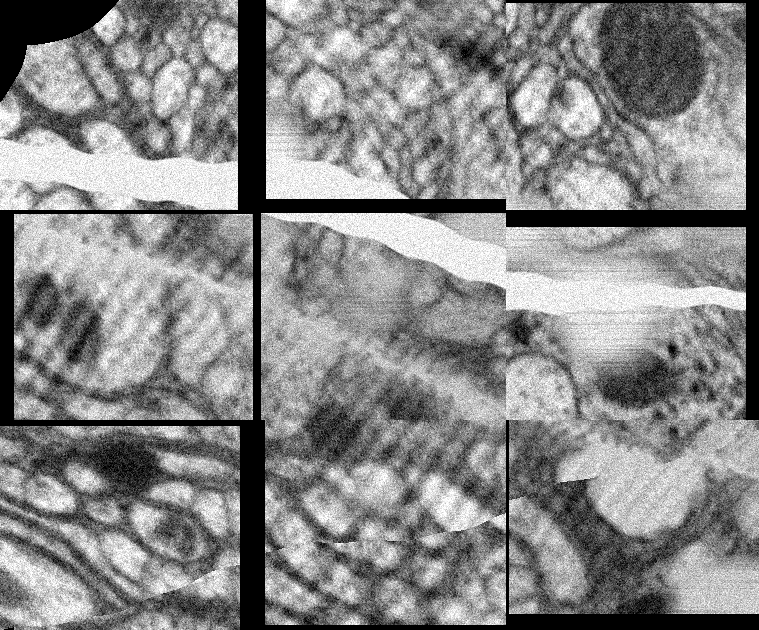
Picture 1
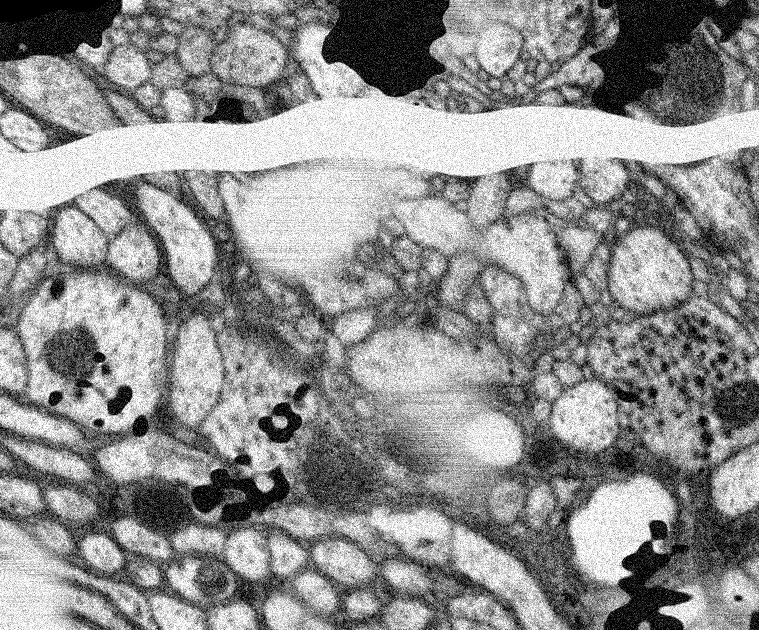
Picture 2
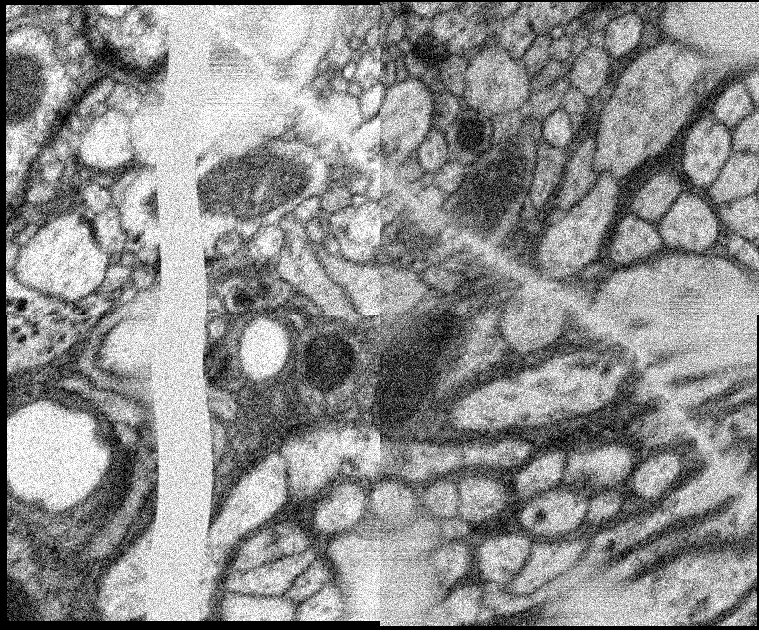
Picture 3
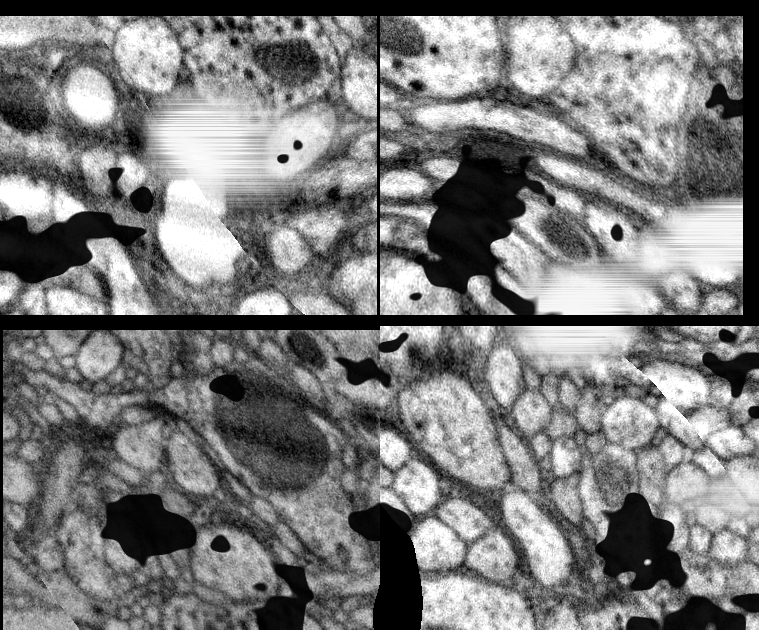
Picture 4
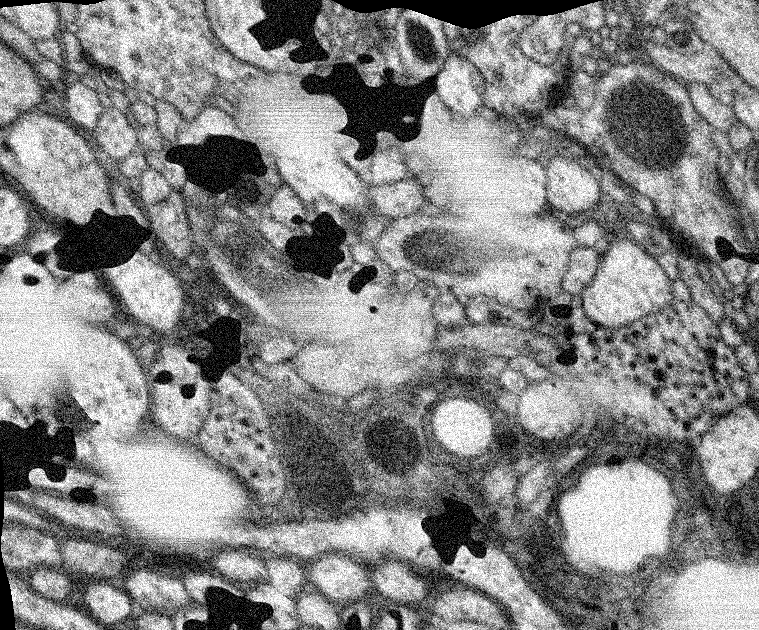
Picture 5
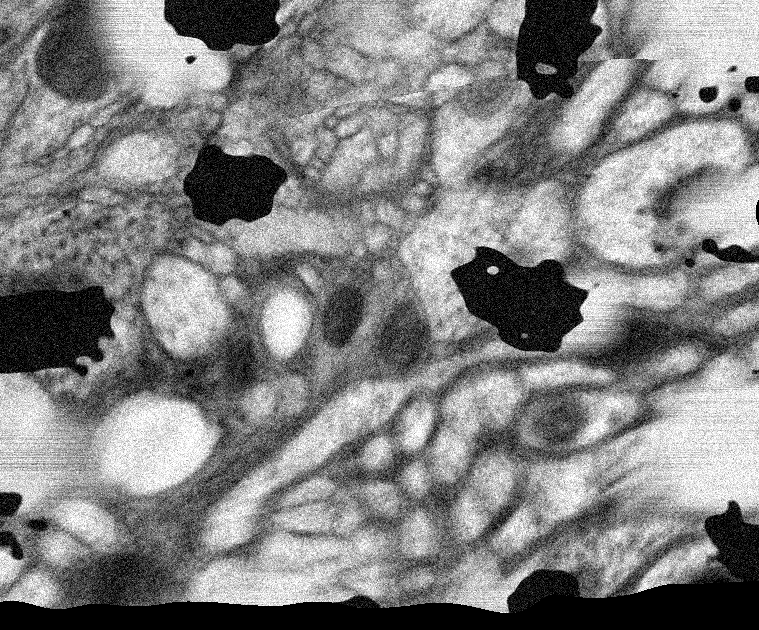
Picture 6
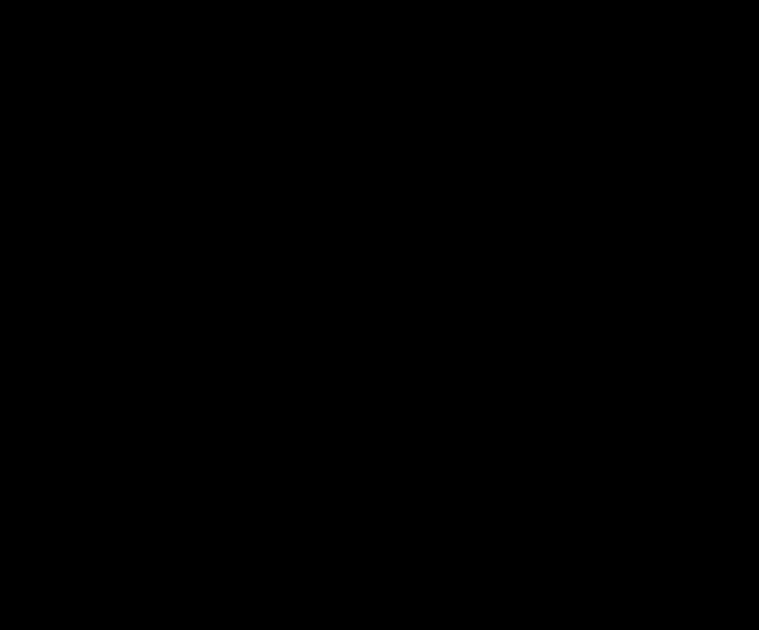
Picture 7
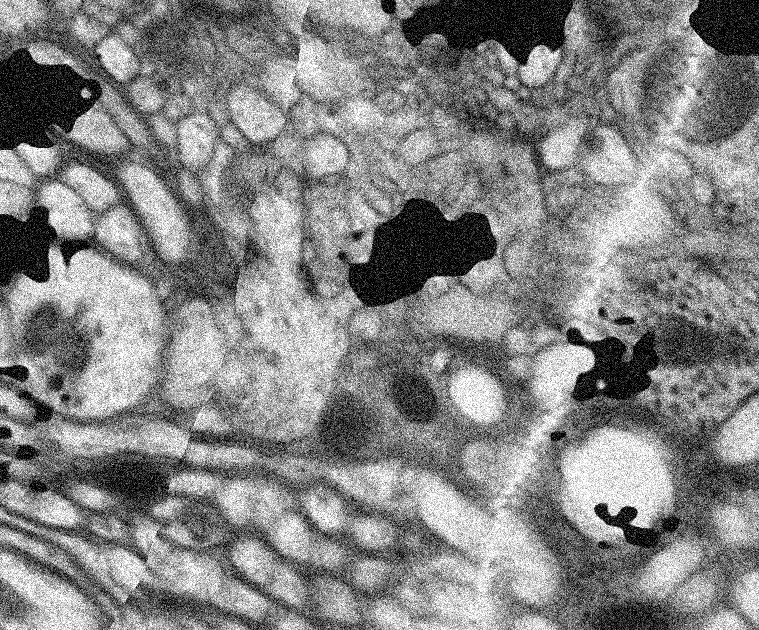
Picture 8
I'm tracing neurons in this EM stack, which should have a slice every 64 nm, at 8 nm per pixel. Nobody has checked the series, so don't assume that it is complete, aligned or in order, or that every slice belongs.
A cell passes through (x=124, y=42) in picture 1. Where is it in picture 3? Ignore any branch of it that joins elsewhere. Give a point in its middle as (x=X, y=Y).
(x=589, y=73)

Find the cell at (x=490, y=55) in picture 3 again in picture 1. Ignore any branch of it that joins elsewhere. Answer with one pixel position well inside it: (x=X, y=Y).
(x=231, y=50)

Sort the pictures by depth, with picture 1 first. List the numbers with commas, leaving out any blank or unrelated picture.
1, 8, 6, 4, 2, 5, 3

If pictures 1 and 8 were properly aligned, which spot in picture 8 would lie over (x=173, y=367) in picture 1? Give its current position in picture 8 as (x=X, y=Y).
(x=160, y=391)

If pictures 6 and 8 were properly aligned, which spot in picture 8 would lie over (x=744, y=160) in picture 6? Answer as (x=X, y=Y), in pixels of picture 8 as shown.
(x=18, y=302)

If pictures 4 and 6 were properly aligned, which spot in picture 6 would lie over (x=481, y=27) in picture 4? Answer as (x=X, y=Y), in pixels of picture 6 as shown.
(x=590, y=194)

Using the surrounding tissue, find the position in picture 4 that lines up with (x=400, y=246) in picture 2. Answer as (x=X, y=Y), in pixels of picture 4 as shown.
(x=757, y=540)

